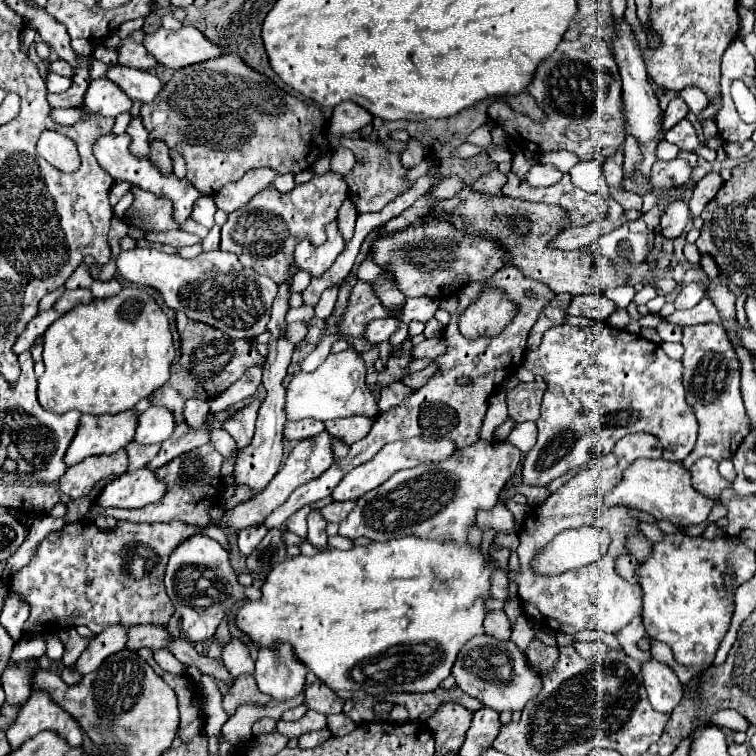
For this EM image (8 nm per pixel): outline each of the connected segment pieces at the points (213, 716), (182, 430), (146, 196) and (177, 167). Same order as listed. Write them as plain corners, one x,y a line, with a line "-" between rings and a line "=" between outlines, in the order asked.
212,676
202,678
204,684
204,716
206,716
206,734
208,734
208,752
218,752
218,736
222,724
228,720
228,714
222,708
222,694
218,692
216,680
=
208,412
208,418
204,420
204,430
188,430
188,424
186,422
180,422
174,430
174,434
162,444
158,456
148,464
150,470
156,470
164,464
168,464
170,460
174,460
176,456
192,450
192,448
198,448
202,444
208,444
210,442
210,434
208,430
212,430
214,426
214,418
216,418
216,412
=
132,186
134,206
126,210
126,224
138,224
144,232
150,230
176,230
176,220
172,218
172,202
164,196
150,194
142,188
=
170,149
169,156
173,164
173,173
176,174
178,178
184,179
186,175
186,169
185,169
185,162
182,155
177,151

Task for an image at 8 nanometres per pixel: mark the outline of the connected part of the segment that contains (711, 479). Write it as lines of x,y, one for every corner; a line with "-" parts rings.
700,458
692,468
692,484
696,490
700,490
704,496
718,500
720,492
728,488
730,484
720,476
718,462
712,458

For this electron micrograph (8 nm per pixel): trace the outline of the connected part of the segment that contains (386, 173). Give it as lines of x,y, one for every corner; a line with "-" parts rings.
328,132
328,142
342,144
342,146
350,148
354,152
354,156
356,156
356,164
354,164
352,172
348,172
344,176
344,182
348,184
348,198
354,202
358,212
378,212
390,200
394,200
398,194
402,194
408,188
406,182
404,182
406,170
400,164
400,156
398,154
388,154
378,142
370,142
370,140
362,140
362,138
352,138
352,136
336,138
330,132

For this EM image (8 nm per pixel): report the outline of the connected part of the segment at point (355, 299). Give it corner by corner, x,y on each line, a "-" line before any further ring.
358,280
352,290
346,314
340,320
340,332
362,338
368,322
376,318
386,318
388,312
394,310
382,306
380,298
376,298
376,292
372,290
372,286
368,286
366,280

